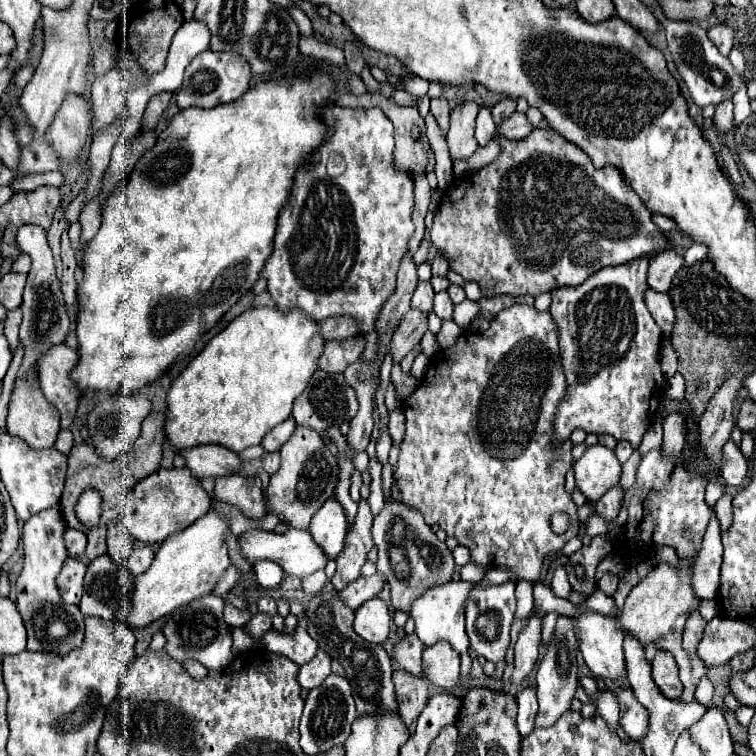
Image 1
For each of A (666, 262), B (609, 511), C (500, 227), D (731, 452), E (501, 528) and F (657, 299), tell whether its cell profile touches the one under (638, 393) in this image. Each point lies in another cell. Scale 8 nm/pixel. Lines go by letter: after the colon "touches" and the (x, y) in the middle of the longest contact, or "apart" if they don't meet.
A: touches (646, 273)
B: apart
C: touches (598, 271)
D: apart
E: touches (563, 371)
F: touches (649, 312)

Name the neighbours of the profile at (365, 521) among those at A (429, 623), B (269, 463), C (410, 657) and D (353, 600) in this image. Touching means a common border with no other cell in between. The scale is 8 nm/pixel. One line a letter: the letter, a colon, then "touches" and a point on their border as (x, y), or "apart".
A: apart
B: apart
C: apart
D: touches (349, 583)

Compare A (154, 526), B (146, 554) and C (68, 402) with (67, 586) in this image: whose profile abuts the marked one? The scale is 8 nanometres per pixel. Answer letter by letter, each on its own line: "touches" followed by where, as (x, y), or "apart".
A: apart
B: apart
C: apart

